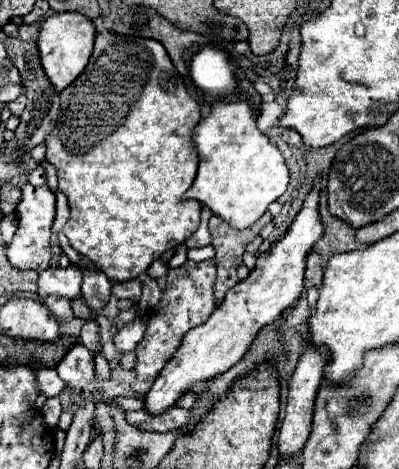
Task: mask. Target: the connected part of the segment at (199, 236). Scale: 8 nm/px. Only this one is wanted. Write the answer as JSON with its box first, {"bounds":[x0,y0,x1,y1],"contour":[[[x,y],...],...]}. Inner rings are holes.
{"bounds":[185,207,213,249],"contour":[[[203,207],[199,229],[197,229],[197,231],[187,239],[187,243],[185,243],[189,249],[205,247],[205,245],[209,245],[211,243],[211,235],[208,229],[208,221],[211,215],[213,215],[213,213],[211,213],[207,207]]]}

